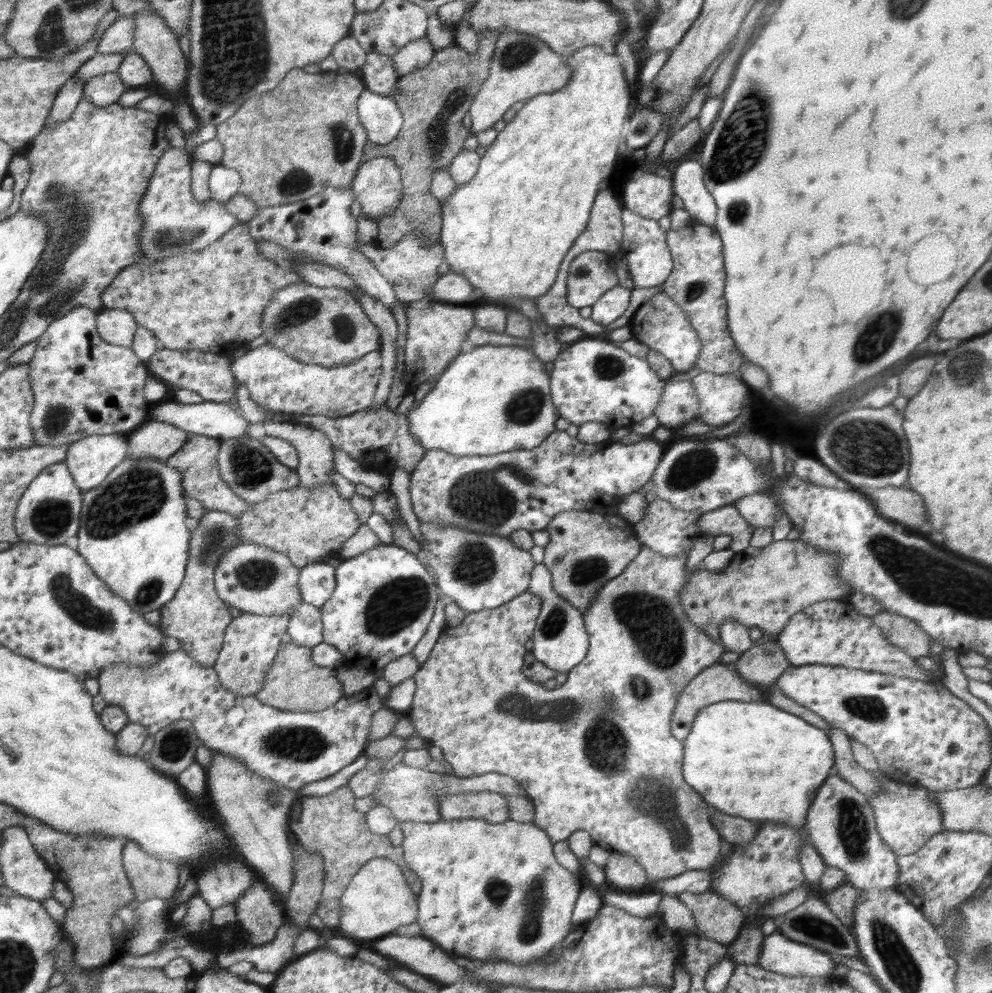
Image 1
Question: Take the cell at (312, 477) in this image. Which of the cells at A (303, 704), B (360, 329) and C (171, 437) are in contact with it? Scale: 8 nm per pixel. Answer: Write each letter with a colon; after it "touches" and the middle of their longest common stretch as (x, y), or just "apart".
A: apart
B: apart
C: apart

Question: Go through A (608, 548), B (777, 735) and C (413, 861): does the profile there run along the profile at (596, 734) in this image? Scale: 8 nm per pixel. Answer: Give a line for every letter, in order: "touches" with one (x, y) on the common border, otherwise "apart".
A: touches (613, 577)
B: touches (687, 783)
C: touches (544, 831)

